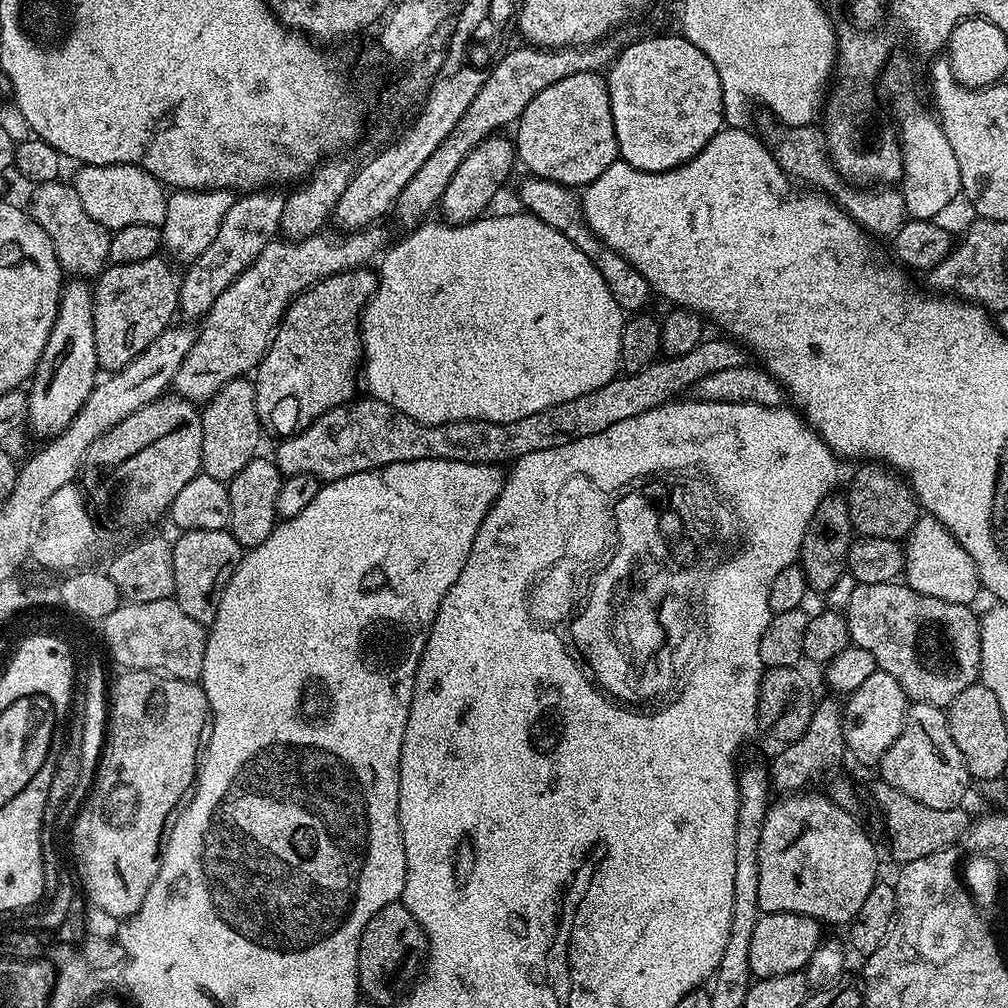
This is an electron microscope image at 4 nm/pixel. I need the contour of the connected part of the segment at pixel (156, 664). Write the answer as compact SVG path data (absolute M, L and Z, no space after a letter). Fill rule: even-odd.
M175 598L158 602L121 602L112 614L102 621L104 640L108 643L108 652L124 670L134 672L159 672L165 676L174 676L178 680L199 681L202 674L202 658L206 658L208 634L205 625L194 622Z

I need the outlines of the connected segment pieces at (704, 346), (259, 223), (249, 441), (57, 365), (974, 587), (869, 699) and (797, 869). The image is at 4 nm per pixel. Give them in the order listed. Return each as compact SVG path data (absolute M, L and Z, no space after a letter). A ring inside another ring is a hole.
M705 338L694 346L694 350L690 350L686 354L657 358L642 370L617 375L616 379L606 382L606 386L598 386L598 390L590 390L590 394L581 394L579 398L570 398L570 402L558 402L558 406L546 406L546 410L538 410L538 414L529 414L526 418L518 418L514 422L505 424L489 420L451 420L441 424L423 424L402 414L392 404L375 398L367 398L368 400L356 398L349 403L331 408L326 414L319 416L314 423L309 424L307 428L283 437L277 443L280 445L277 446L276 453L274 453L276 467L284 476L310 474L318 477L322 482L327 482L346 478L350 474L390 466L394 462L449 460L450 462L504 466L509 462L521 460L526 454L534 454L538 450L554 450L558 446L566 446L575 440L602 434L602 430L610 430L610 426L614 426L614 422L626 422L626 418L646 414L646 410L669 403L673 398L687 393L699 380L706 378L706 374L714 374L714 370L730 370L730 366L745 363L745 349L731 338L724 339Z
M257 190L247 194L236 196L234 206L226 210L226 218L222 218L222 227L218 230L214 242L202 250L197 260L187 265L180 282L180 306L179 315L197 316L203 318L208 311L218 302L218 294L246 270L266 250L266 246L277 239L280 232L280 219L282 218L282 206L285 193L280 190Z
M241 378L226 382L218 394L203 405L202 418L202 458L200 467L203 475L215 480L233 480L261 451L262 429L256 409L256 386L251 379Z
M72 278L60 289L60 305L58 314L54 318L54 326L50 330L50 338L42 358L36 363L36 370L30 377L27 385L28 414L27 427L32 427L43 438L51 438L60 435L67 428L78 410L90 398L93 386L98 382L98 365L96 363L96 351L94 350L94 314L92 313L93 285L84 278Z
M924 514L908 532L903 541L904 571L903 579L908 587L926 594L930 598L942 598L942 602L955 604L973 603L976 595L981 595L982 585L976 563L966 554L966 550L950 534L950 530L933 516Z
M879 670L870 674L870 678L862 686L847 693L842 704L842 730L847 755L853 756L860 764L879 765L886 750L894 746L894 738L898 738L898 734L902 732L909 703L902 686L898 686L898 682L890 678L890 674Z
M788 794L780 801L773 803L769 807L765 816L765 822L762 823L762 842L758 842L758 906L761 913L770 912L789 912L790 914L798 914L799 916L808 916L811 920L819 920L821 925L841 924L847 926L858 914L858 910L862 907L862 902L866 902L866 894L870 894L870 890L878 882L876 876L876 848L872 845L870 837L864 833L864 828L858 821L852 817L853 813L847 808L841 808L839 804L835 804L827 795L824 796L804 796L808 794Z

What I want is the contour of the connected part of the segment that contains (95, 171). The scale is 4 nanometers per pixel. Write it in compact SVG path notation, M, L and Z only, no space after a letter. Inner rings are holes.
M86 164L77 167L74 187L86 214L109 230L122 226L160 226L166 218L169 193L149 172L133 164Z

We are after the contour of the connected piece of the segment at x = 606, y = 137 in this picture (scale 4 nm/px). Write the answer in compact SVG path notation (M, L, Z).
M600 72L570 74L570 78L562 78L562 82L546 86L546 90L542 90L542 94L535 96L530 106L526 106L514 131L516 131L514 143L519 163L525 164L531 175L539 176L542 180L553 180L569 186L577 186L576 184L587 186L618 159L614 118L610 114L608 81Z

